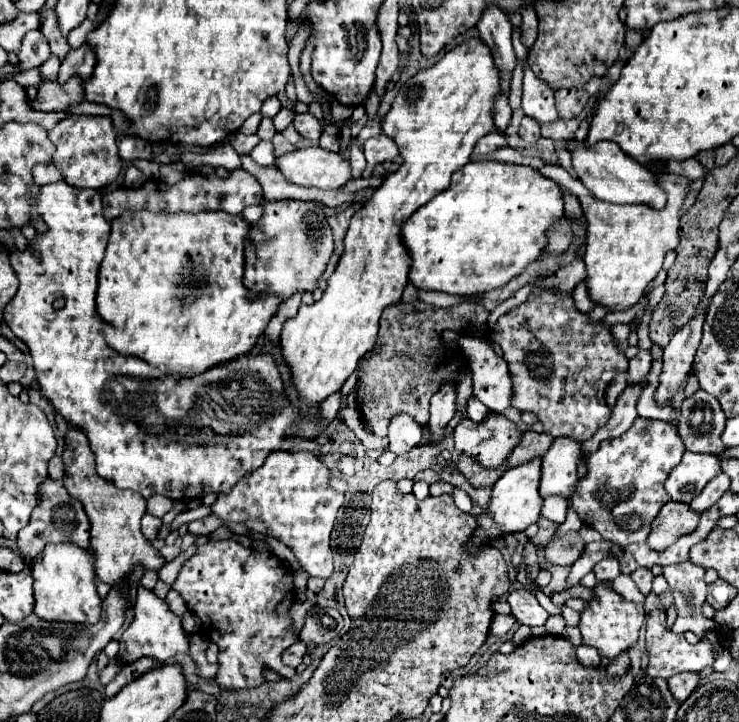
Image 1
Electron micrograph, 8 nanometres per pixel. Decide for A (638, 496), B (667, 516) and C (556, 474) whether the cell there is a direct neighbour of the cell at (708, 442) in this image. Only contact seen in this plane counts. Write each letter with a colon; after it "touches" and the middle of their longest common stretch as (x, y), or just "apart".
A: touches (681, 439)
B: apart
C: apart

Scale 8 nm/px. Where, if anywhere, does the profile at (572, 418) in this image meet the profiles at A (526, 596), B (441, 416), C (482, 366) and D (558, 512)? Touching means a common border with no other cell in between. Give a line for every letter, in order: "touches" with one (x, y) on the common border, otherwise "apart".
A: apart
B: apart
C: touches (510, 379)
D: apart

